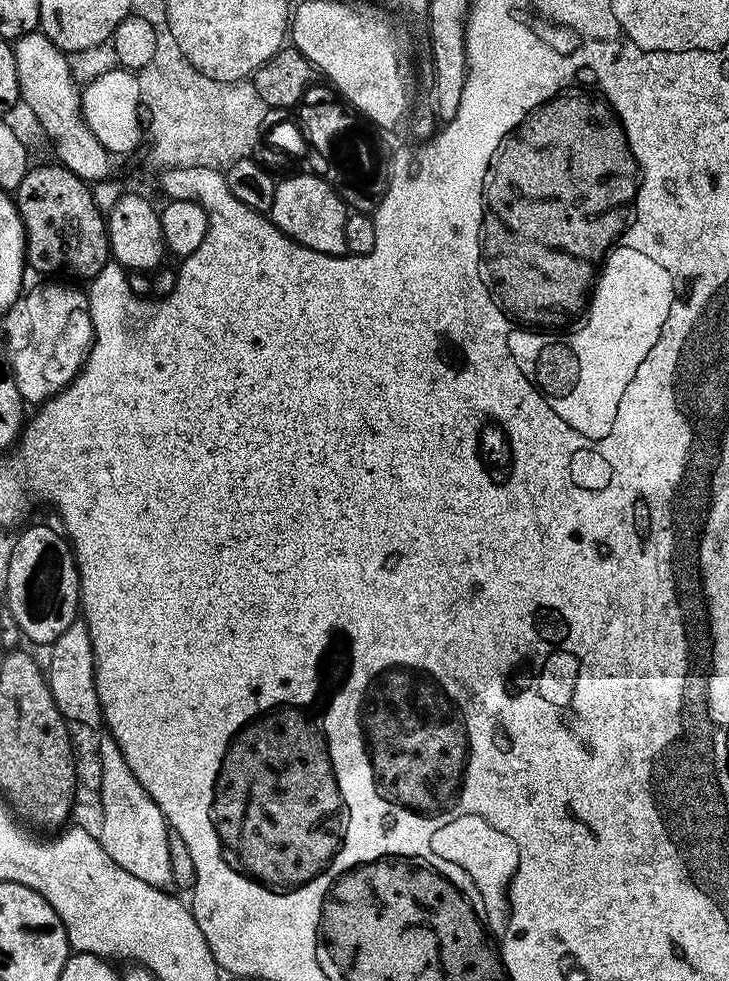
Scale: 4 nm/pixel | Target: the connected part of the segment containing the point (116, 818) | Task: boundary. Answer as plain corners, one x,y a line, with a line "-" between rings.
111,738
99,741
102,762
101,800
105,811
102,834
99,838
102,850
122,866
122,870
150,882
150,886
165,890
173,887
170,874
170,842
168,819
158,810
154,798
146,794
142,782
134,778
134,770
126,762
118,742

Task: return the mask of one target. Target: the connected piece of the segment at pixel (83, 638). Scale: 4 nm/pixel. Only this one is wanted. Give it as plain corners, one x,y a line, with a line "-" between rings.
82,618
66,628
49,647
50,658
46,663
48,688
55,705
69,723
88,726
93,730
103,725
101,703
98,702
97,684
94,682
93,643
90,642
88,624

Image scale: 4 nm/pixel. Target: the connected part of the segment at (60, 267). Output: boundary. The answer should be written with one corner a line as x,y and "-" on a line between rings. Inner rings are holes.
59,162
29,167
22,186
14,193
16,209
22,218
24,227
24,254
29,269
36,272
65,272
68,276
77,276
83,282
90,282
110,264
108,247
108,225
105,213
96,205
96,196
91,192
89,181
78,178

